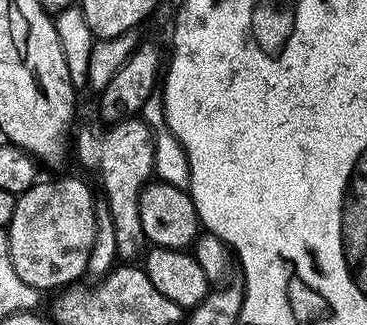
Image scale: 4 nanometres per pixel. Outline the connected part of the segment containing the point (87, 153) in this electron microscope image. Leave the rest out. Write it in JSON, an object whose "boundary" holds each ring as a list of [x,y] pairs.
{"boundary":[[[143,119],[118,121],[104,128],[108,129],[84,129],[80,134],[77,132],[74,137],[74,157],[86,168],[100,172],[100,185],[104,188],[102,197],[108,202],[110,215],[114,215],[114,235],[118,239],[117,258],[136,259],[132,257],[139,258],[146,245],[142,219],[138,219],[138,203],[140,192],[146,183],[153,180],[156,168],[153,132]]]}

